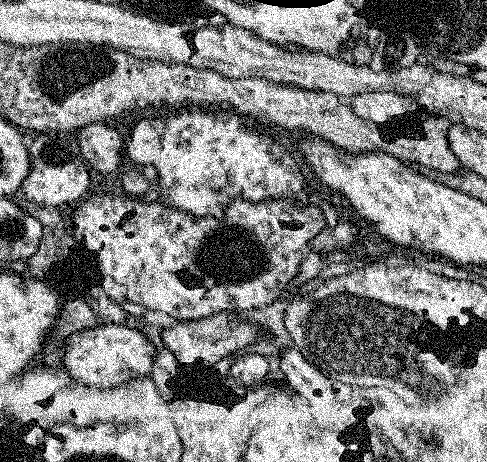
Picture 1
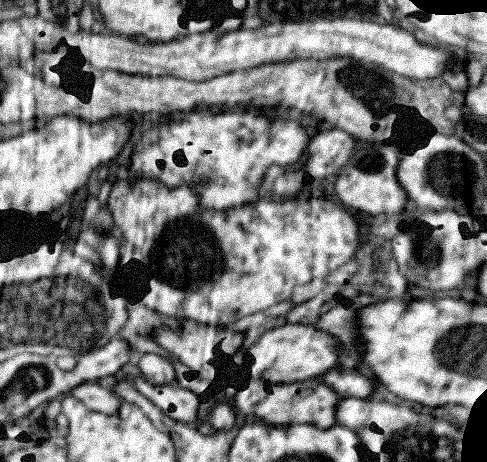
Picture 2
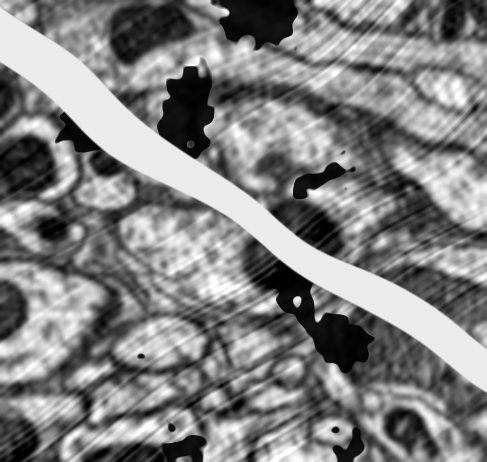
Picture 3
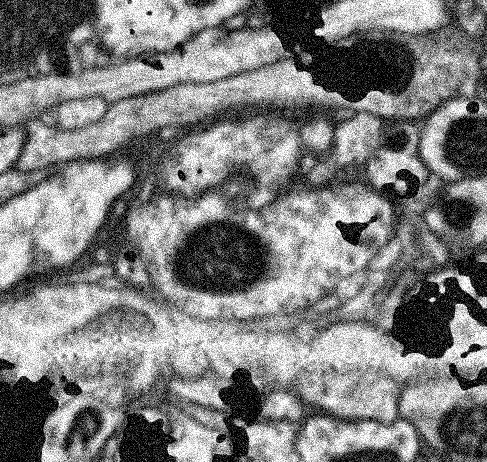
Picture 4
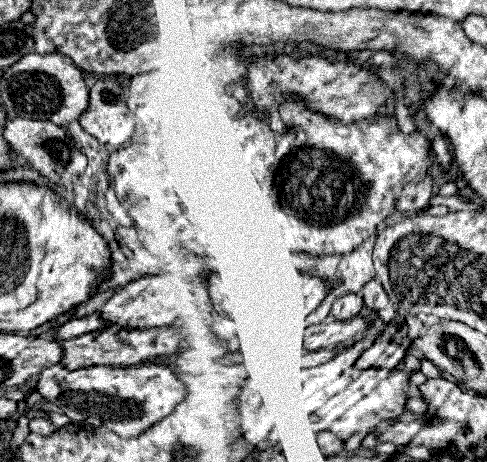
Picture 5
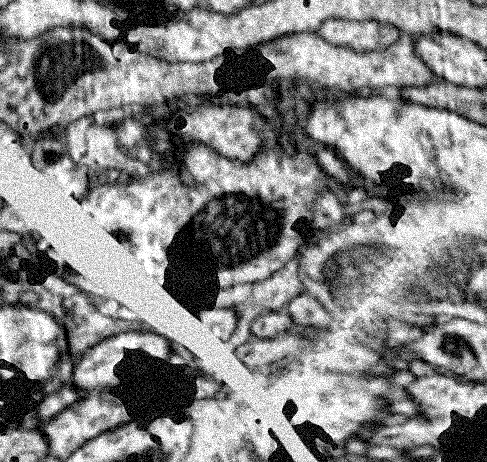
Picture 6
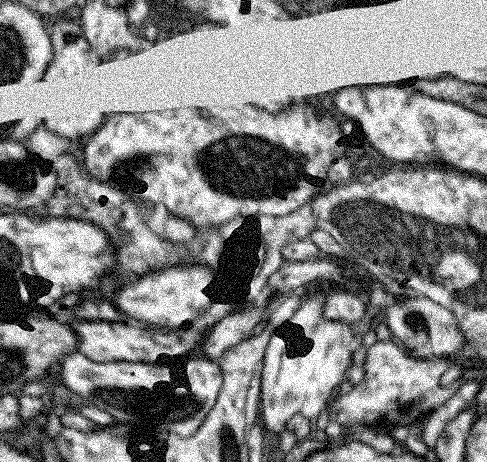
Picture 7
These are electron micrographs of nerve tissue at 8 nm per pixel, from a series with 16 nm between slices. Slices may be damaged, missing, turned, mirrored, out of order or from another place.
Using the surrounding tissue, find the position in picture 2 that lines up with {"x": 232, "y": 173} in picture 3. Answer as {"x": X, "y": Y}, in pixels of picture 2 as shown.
{"x": 249, "y": 187}

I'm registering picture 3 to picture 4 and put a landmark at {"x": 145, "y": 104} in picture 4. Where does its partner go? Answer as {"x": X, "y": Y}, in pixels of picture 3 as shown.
{"x": 372, "y": 81}

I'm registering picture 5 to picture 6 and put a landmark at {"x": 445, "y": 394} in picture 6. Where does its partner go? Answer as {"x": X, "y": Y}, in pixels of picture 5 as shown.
{"x": 448, "y": 398}

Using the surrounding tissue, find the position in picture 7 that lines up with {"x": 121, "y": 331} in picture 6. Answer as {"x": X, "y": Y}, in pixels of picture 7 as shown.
{"x": 167, "y": 262}

